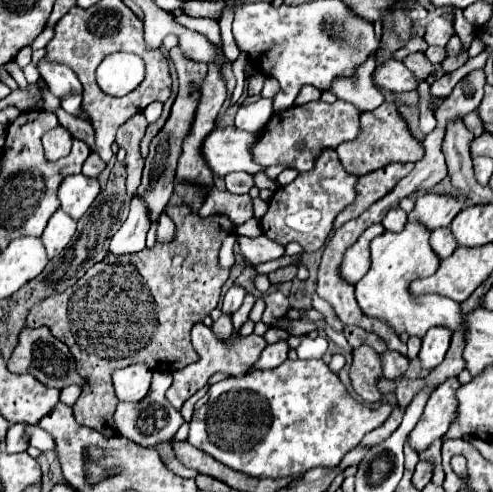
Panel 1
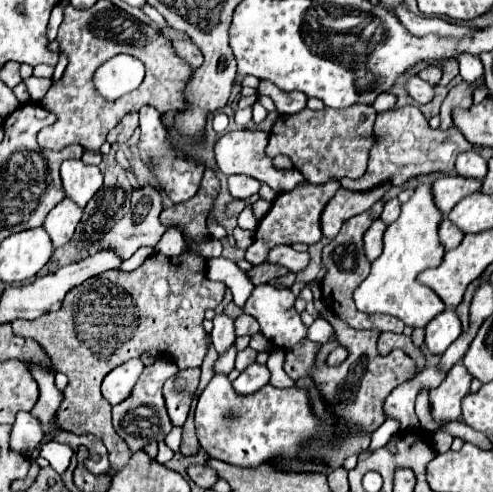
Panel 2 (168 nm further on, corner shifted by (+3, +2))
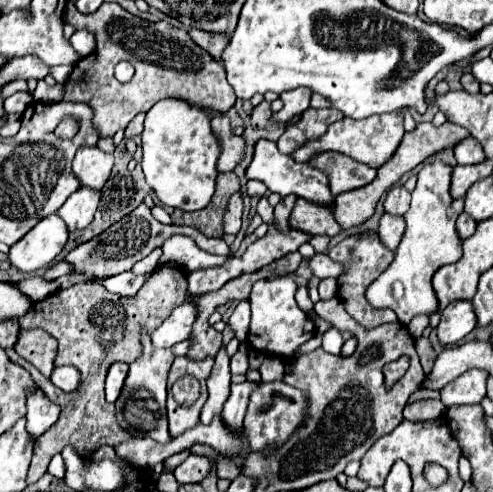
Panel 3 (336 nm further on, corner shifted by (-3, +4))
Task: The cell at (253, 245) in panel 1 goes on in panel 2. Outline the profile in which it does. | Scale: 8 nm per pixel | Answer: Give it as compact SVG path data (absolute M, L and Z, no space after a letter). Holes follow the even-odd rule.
M280 245L280 247L274 247L274 249L270 251L268 261L270 261L270 263L284 265L284 267L290 269L292 273L298 273L298 271L302 271L302 269L308 267L310 255L308 255L308 253L298 253L298 251L294 251L292 247L288 247L288 245Z

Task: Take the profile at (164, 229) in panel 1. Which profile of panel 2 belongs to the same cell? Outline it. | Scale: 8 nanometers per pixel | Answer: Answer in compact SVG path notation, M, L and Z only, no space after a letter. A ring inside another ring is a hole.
M172 227L162 235L162 239L154 247L154 251L156 253L164 253L168 257L176 257L176 255L182 255L186 251L186 241L184 241L182 233Z

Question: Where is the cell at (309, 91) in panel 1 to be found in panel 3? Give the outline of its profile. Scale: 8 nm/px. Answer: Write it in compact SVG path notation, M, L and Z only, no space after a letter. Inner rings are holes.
M294 89L280 93L284 107L278 113L273 113L272 118L275 121L288 123L294 115L300 115L304 109L310 107L310 97L312 97L310 89Z

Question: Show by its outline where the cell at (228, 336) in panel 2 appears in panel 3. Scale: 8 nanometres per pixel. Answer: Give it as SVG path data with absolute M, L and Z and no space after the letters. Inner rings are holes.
M222 345L216 355L212 375L208 377L208 401L200 413L202 423L212 421L212 417L222 411L222 405L228 399L228 389L230 389L230 355L226 353L226 345Z

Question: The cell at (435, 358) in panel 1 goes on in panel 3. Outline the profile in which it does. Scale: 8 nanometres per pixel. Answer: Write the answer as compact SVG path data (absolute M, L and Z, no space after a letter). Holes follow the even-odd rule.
M456 301L456 303L448 305L446 309L442 309L440 315L442 317L440 317L436 331L438 331L438 339L442 345L458 343L476 325L476 317L472 313L470 301Z

